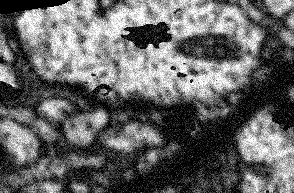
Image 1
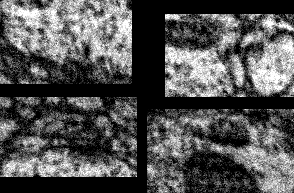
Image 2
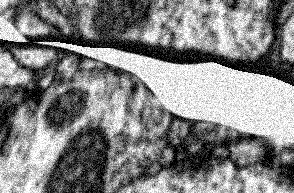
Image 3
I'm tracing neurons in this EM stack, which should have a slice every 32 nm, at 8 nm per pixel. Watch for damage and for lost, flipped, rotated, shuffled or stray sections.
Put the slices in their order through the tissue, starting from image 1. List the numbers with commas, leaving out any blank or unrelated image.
1, 2, 3

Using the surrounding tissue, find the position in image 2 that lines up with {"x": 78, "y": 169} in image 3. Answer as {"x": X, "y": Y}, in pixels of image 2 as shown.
{"x": 219, "y": 183}

